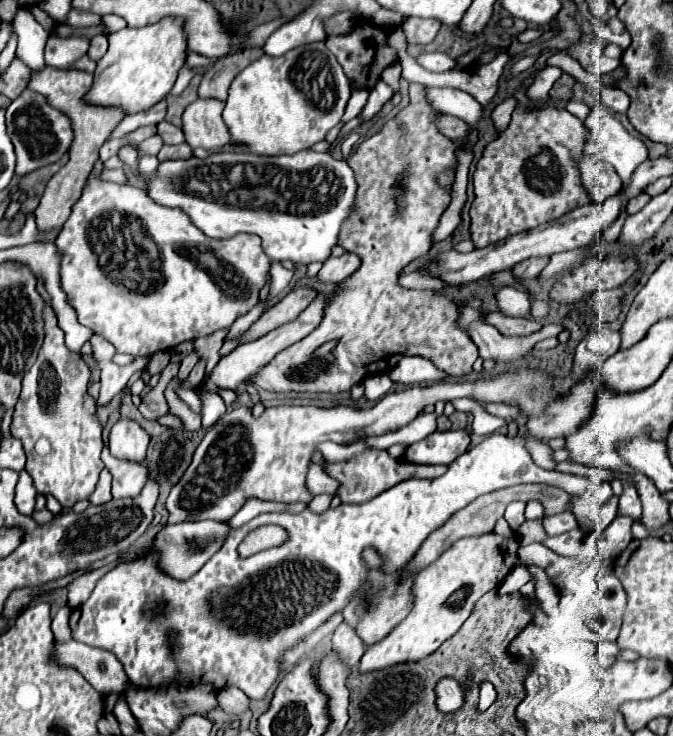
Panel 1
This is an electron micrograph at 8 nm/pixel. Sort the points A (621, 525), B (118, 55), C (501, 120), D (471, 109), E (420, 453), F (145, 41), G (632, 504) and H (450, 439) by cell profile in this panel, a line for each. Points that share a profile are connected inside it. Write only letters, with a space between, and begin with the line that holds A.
A
B F
C
D
E H
G

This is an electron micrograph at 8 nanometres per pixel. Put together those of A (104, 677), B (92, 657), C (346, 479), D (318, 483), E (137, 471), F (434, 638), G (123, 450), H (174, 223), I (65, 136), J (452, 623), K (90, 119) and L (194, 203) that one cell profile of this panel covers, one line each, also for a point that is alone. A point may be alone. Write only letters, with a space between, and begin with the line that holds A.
A B
C
D
E
F J
G
H
I
K
L

